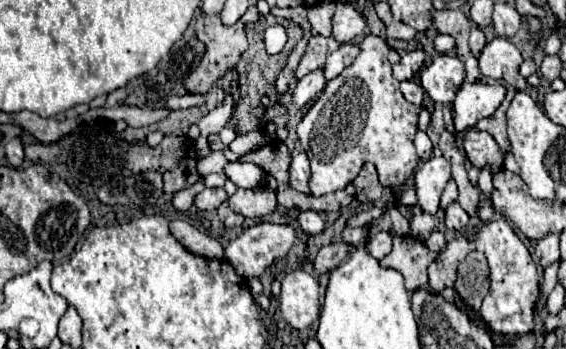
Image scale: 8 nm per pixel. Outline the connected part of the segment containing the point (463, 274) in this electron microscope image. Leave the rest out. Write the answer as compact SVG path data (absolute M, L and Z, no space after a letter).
M471 252L459 264L455 290L465 300L467 306L471 306L473 310L479 310L481 300L489 290L489 268L483 252Z

